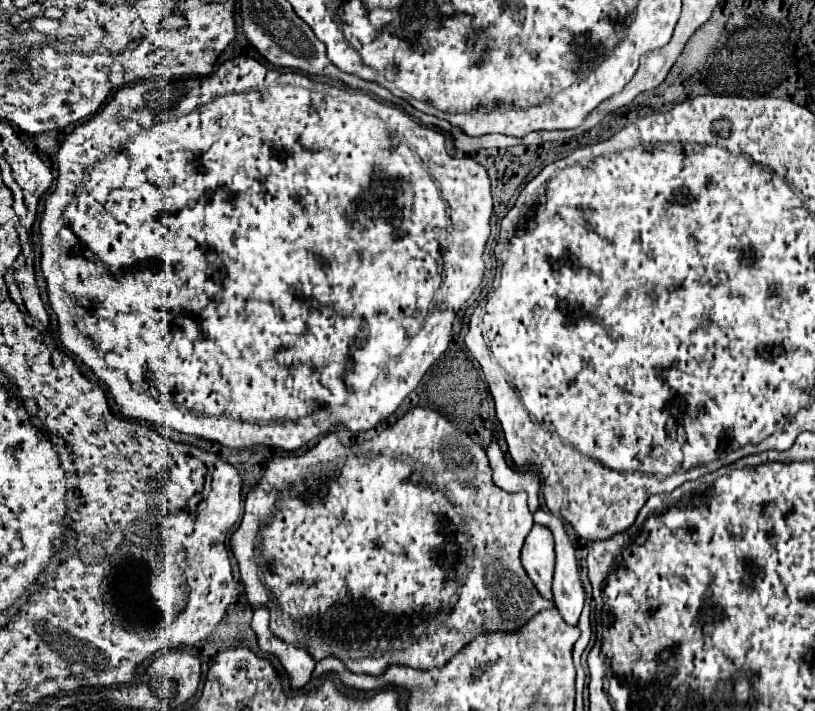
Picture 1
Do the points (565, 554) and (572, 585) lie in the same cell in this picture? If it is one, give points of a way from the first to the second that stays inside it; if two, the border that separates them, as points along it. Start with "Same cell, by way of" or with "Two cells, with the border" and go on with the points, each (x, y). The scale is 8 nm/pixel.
Same cell, by way of (570, 571)

